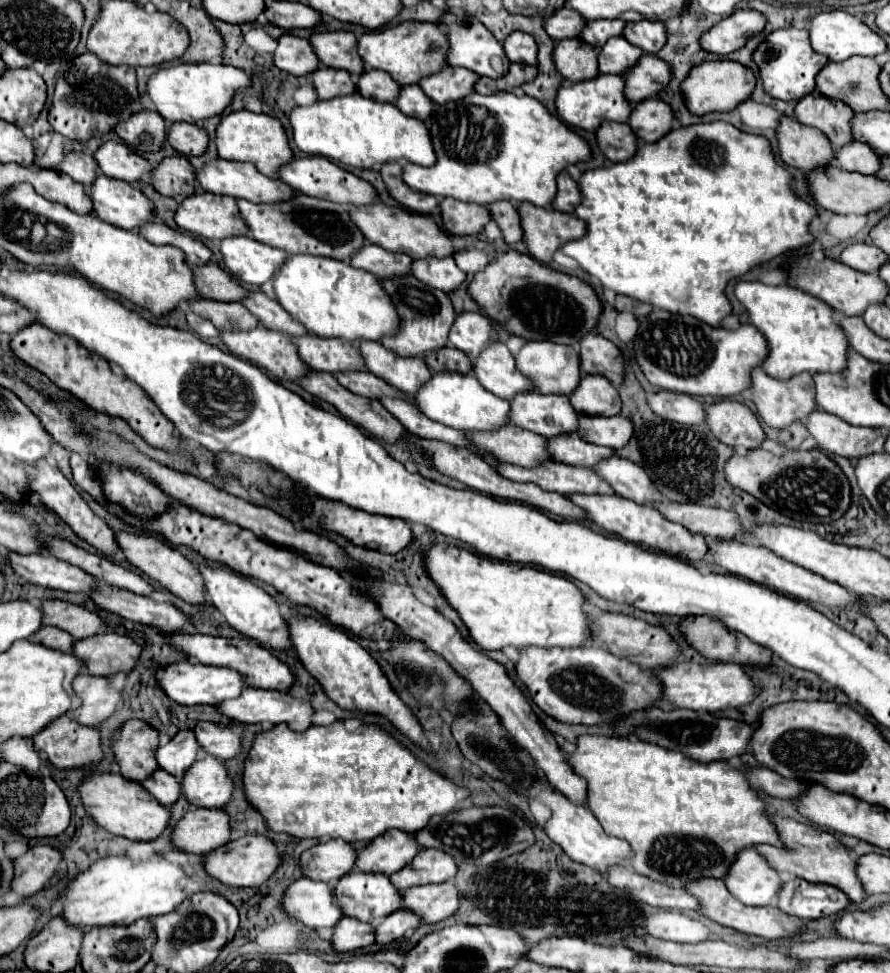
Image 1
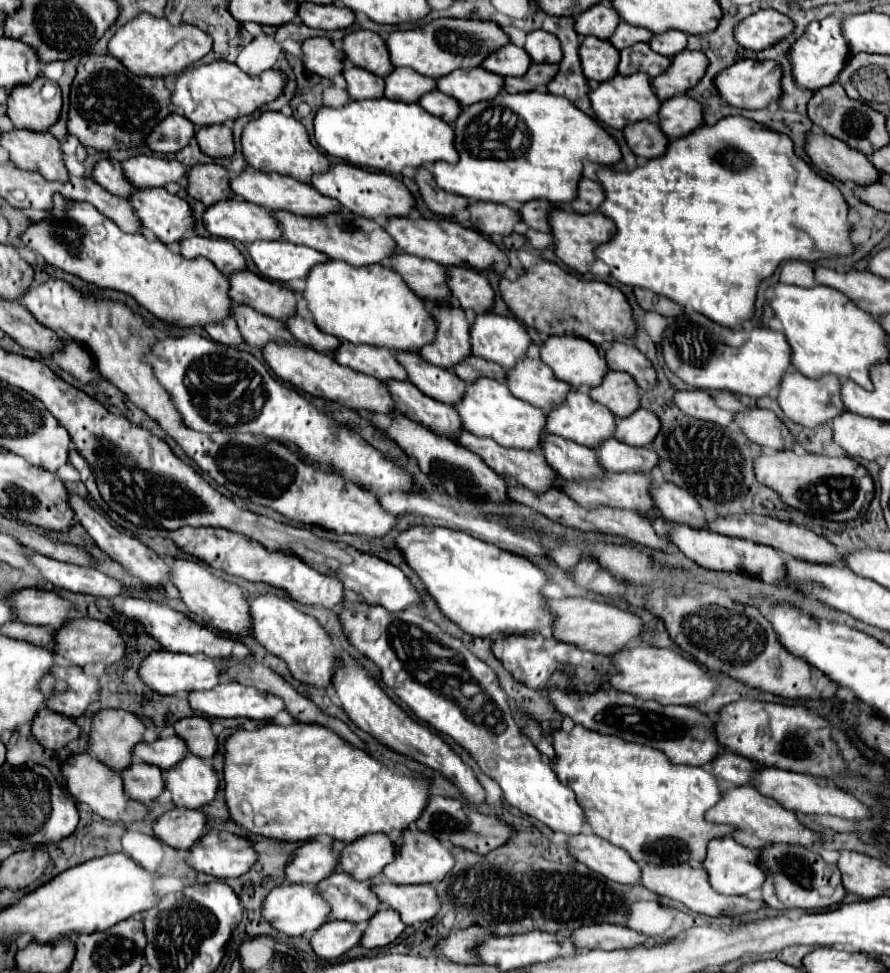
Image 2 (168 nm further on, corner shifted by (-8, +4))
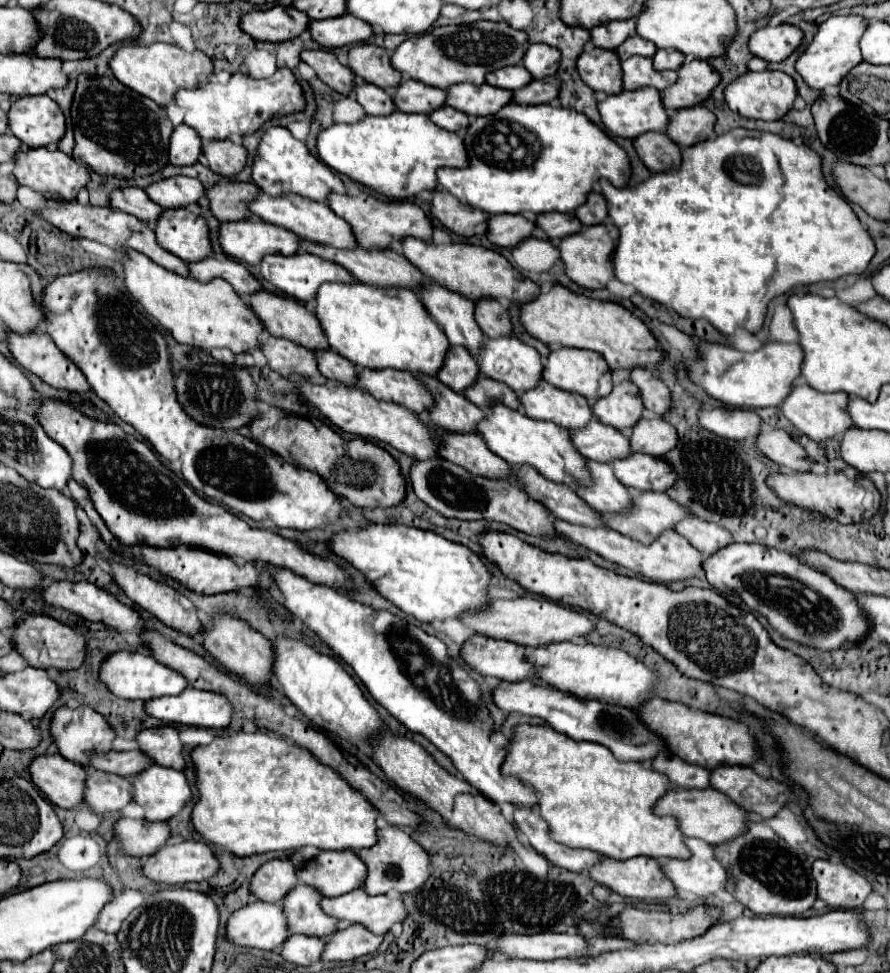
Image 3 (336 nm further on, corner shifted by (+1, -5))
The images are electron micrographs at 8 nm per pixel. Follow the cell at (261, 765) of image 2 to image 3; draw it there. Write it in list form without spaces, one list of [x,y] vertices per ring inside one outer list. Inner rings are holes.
[[[239,731],[233,739],[223,739],[217,737],[213,739],[209,745],[201,745],[195,747],[191,753],[195,767],[197,767],[197,789],[199,789],[199,803],[193,807],[193,825],[195,829],[213,845],[219,845],[239,857],[247,857],[247,855],[255,855],[255,853],[267,853],[267,851],[293,851],[297,847],[305,847],[305,845],[313,845],[317,849],[365,849],[365,847],[373,847],[373,843],[377,843],[377,819],[379,819],[379,811],[373,807],[371,801],[367,801],[359,791],[355,791],[345,779],[341,779],[341,775],[337,771],[333,771],[331,767],[317,763],[317,759],[313,759],[313,755],[309,755],[309,751],[305,751],[305,747],[295,745],[295,743],[287,743],[281,735],[273,733],[245,733]]]

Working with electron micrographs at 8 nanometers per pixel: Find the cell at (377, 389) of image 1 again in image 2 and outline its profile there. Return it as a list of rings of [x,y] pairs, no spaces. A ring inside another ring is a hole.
[[[388,380],[386,384],[390,386],[398,412],[404,414],[406,418],[410,418],[410,420],[426,426],[434,434],[446,436],[450,440],[458,438],[458,434],[464,430],[456,408],[428,398],[412,382]]]

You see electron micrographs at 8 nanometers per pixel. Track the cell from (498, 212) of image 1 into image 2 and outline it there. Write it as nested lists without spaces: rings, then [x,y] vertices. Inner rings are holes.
[[[532,200],[532,202],[526,202],[522,208],[520,208],[520,214],[522,214],[522,220],[538,230],[538,232],[550,232],[550,222],[548,222],[548,216],[550,212],[558,208],[556,204],[552,202],[542,202],[542,200]]]

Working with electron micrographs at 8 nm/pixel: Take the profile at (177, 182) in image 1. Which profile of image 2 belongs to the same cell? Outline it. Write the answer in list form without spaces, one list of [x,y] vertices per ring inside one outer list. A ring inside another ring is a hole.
[[[198,164],[188,170],[188,194],[212,206],[220,200],[236,198],[230,188],[230,172],[220,164]]]

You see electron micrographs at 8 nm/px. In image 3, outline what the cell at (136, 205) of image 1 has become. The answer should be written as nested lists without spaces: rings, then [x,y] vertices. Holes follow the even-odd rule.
[[[163,209],[153,225],[157,243],[185,263],[211,255],[209,229],[203,217],[187,209]]]

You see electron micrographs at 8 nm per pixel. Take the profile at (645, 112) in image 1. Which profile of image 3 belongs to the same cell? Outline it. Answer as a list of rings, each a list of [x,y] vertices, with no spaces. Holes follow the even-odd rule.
[[[703,105],[685,107],[669,113],[669,123],[665,133],[679,147],[689,147],[713,135],[713,123],[715,115]]]

